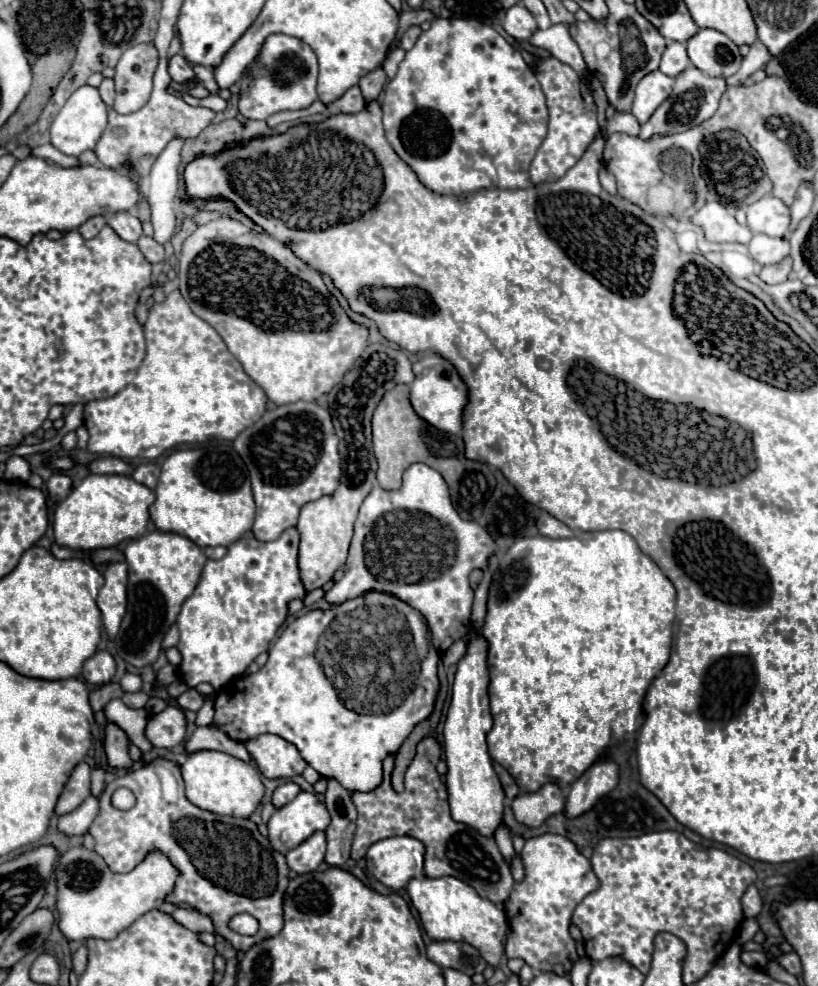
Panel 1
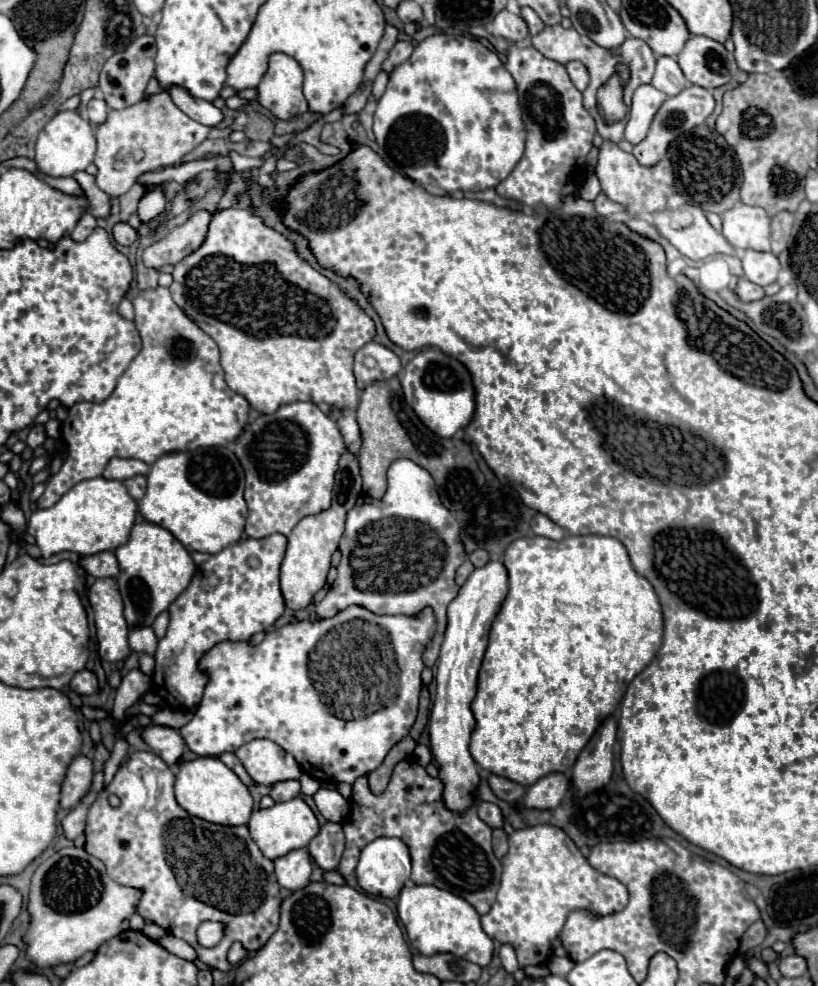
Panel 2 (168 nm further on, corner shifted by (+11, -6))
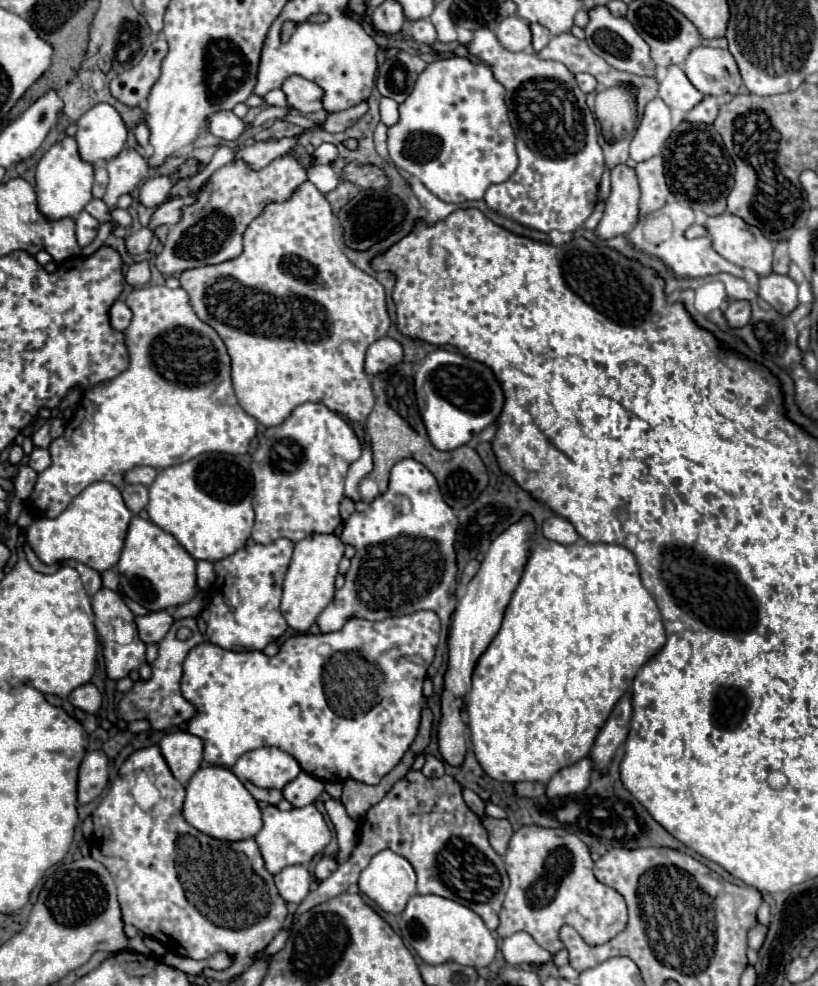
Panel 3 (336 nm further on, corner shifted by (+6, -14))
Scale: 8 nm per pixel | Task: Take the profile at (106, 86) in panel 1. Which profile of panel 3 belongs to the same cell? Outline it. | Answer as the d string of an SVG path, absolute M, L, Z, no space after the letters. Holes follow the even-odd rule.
M96 103L76 121L76 145L86 163L114 159L126 143L128 129L120 113L108 103Z

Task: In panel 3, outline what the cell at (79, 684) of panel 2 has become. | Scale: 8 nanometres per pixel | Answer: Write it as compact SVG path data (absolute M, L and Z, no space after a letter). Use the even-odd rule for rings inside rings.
M86 683L86 685L78 687L78 689L74 689L74 691L70 693L68 701L70 701L74 707L86 711L86 713L96 713L96 711L100 709L102 695L100 695L100 691L96 689L96 685Z

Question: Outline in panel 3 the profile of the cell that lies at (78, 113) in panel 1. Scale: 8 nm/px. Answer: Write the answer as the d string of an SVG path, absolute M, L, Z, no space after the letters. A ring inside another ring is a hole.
M64 137L50 151L46 151L36 165L38 211L48 221L58 221L66 217L74 219L92 199L92 183L94 183L94 167L80 159L74 137Z

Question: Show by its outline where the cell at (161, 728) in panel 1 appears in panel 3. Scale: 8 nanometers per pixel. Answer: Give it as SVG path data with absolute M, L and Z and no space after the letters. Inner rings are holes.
M186 731L168 733L160 741L160 749L172 775L182 785L186 785L190 777L200 769L204 747L202 747L202 739L198 739L196 735L190 735Z

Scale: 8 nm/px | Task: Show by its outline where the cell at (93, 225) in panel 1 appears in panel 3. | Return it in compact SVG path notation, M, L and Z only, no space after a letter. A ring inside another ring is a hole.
M82 211L78 217L76 217L76 239L78 239L78 245L80 247L86 247L94 241L94 237L98 235L98 219L94 219L90 213Z

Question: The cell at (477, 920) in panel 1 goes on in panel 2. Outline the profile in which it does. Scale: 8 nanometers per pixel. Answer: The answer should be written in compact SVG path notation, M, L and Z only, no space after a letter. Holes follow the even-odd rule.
M405 885L399 893L397 915L405 925L413 947L423 955L453 953L479 967L487 967L493 955L493 939L485 935L479 913L461 897L435 885Z

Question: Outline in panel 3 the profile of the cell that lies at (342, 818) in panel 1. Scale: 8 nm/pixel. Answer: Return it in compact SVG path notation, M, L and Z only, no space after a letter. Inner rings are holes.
M324 857L324 859L316 865L316 869L314 869L314 877L320 879L320 881L324 881L324 879L328 879L328 877L332 875L332 871L334 871L336 867L338 867L338 863L336 863L334 857Z

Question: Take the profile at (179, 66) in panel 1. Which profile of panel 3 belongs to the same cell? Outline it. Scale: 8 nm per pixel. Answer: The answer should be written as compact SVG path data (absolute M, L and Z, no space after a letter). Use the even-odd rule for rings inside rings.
M218 111L210 117L208 131L224 141L236 141L244 133L246 125L240 117L236 117L232 111Z

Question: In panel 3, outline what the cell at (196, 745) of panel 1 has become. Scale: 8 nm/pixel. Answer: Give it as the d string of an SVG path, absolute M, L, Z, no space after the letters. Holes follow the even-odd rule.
M244 783L244 785L246 785L246 787L248 787L248 791L252 793L252 797L254 797L254 799L258 799L258 801L264 801L264 803L276 805L276 803L282 799L282 793L280 793L278 789L258 789L258 787L248 785L248 783Z

